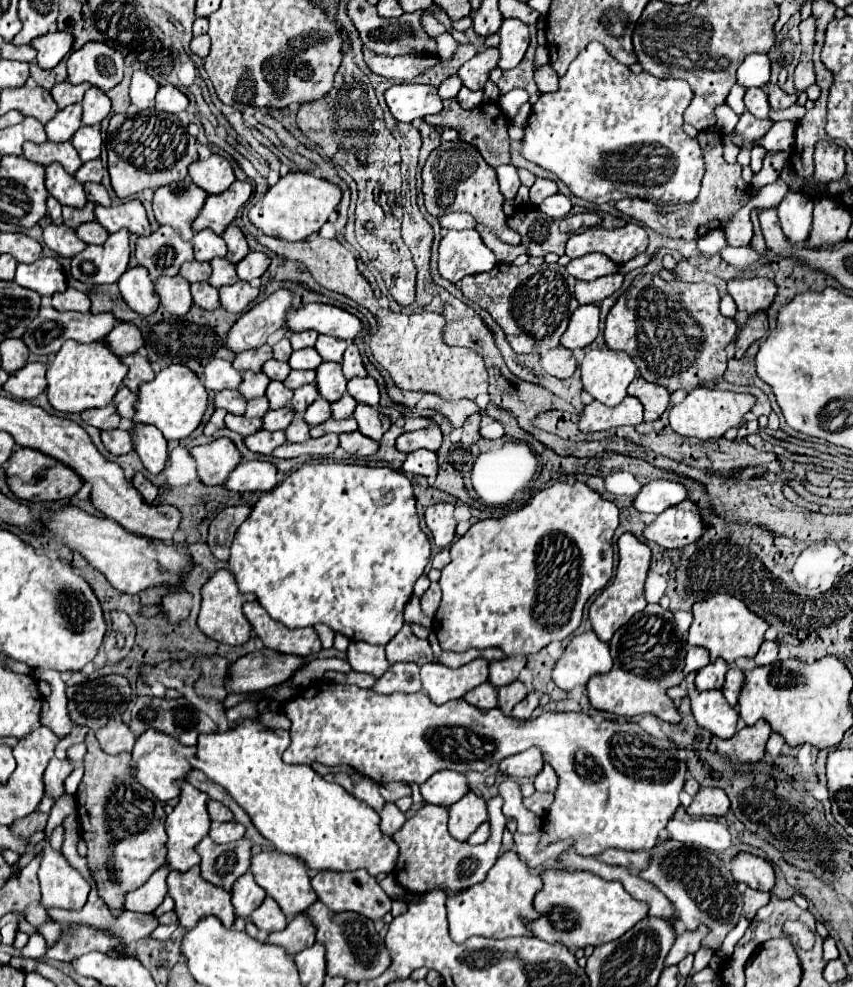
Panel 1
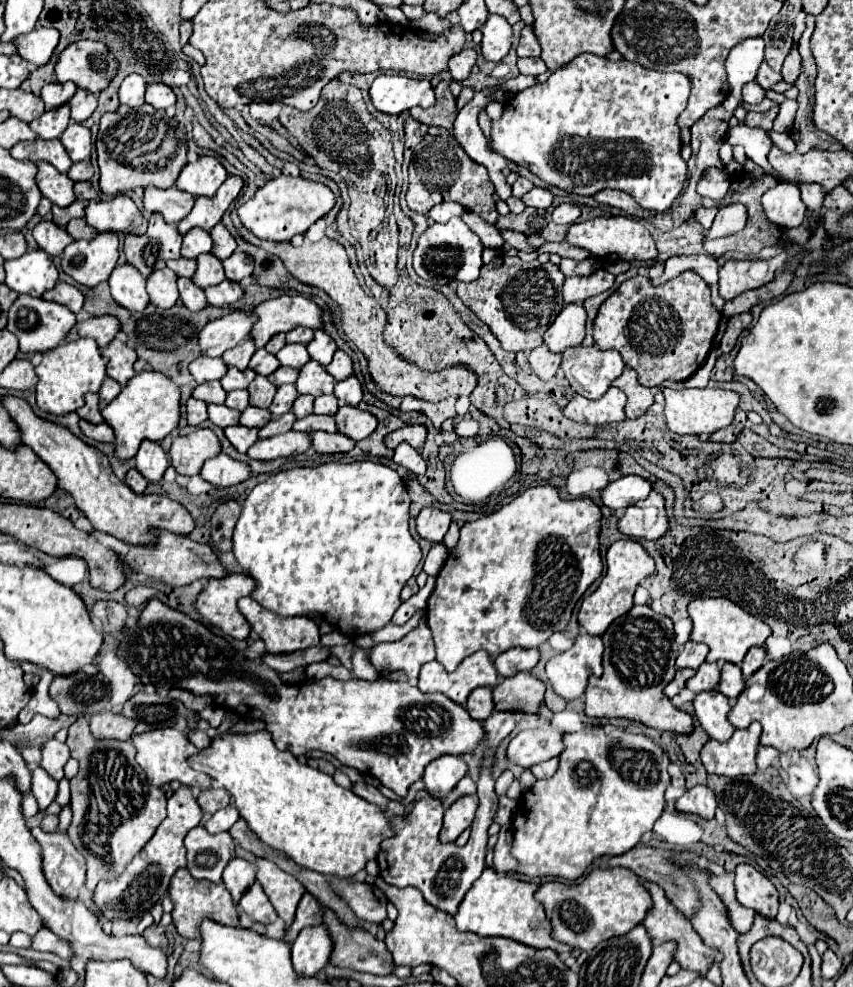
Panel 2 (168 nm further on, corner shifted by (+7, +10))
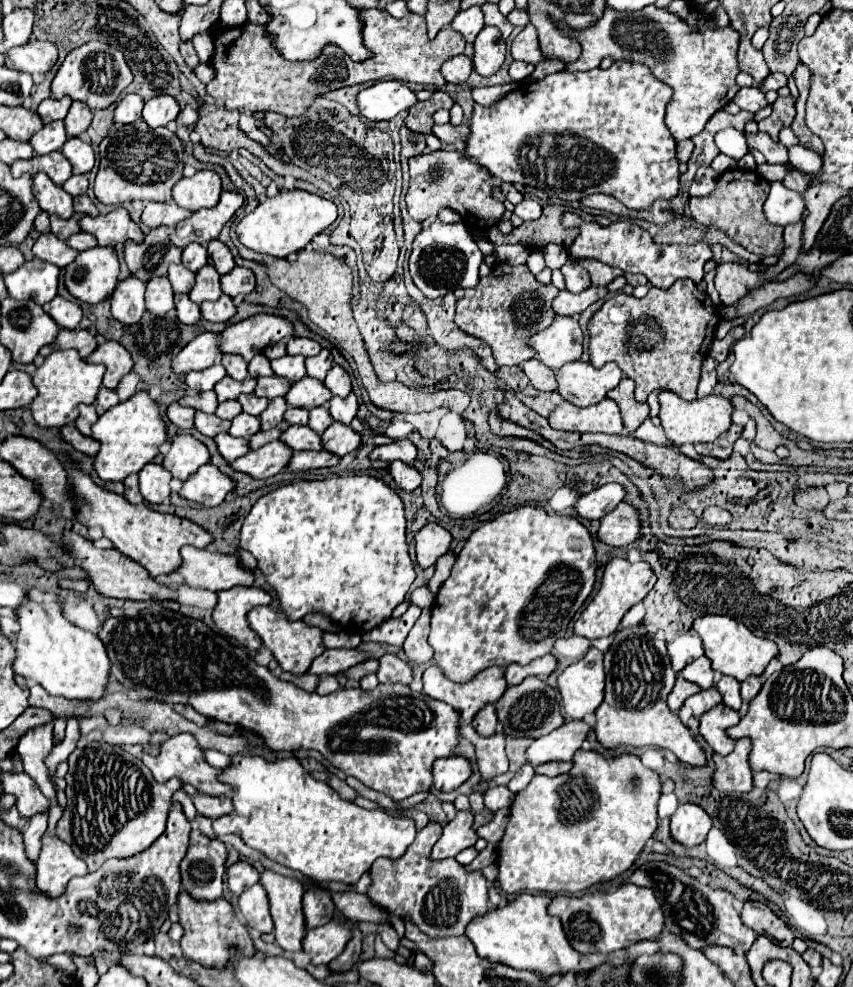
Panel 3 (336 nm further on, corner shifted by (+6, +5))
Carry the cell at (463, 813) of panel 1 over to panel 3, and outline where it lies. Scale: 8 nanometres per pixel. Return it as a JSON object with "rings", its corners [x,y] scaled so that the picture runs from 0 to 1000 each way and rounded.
{"rings":[[[535,823],[532,831],[528,831],[521,837],[518,849],[506,859],[509,871],[532,869],[544,859],[556,857],[560,851],[560,845],[556,841],[556,825],[553,823]]]}

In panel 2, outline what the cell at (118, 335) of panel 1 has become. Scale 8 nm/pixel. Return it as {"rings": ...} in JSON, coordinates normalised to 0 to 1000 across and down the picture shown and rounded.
{"rings":[[[118,319],[118,321],[104,321],[104,323],[93,323],[86,337],[93,341],[107,341],[116,348],[118,354],[123,354],[135,339],[142,335],[142,327],[132,319]]]}

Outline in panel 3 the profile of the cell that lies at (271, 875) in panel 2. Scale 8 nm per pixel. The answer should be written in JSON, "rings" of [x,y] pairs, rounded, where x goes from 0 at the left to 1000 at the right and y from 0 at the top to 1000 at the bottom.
{"rings":[[[312,881],[305,888],[305,894],[317,910],[317,924],[326,958],[335,965],[354,963],[354,952],[359,948],[359,934],[354,924],[354,896],[347,890],[328,888],[319,881]]]}

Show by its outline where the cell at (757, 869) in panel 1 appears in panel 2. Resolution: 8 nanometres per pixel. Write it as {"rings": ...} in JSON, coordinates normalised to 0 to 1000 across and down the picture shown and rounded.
{"rings":[[[869,874],[862,880],[862,899],[864,911],[878,919],[890,923],[897,929],[911,927],[911,901],[890,880],[878,874]]]}

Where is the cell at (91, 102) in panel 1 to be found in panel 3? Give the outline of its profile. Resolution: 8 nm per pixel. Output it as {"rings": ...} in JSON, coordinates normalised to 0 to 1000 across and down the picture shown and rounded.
{"rings":[[[84,103],[82,113],[75,120],[75,128],[77,128],[80,140],[89,140],[96,134],[101,134],[103,128],[106,128],[106,124],[108,124],[106,109],[101,109],[101,105],[96,105],[96,103]]]}

